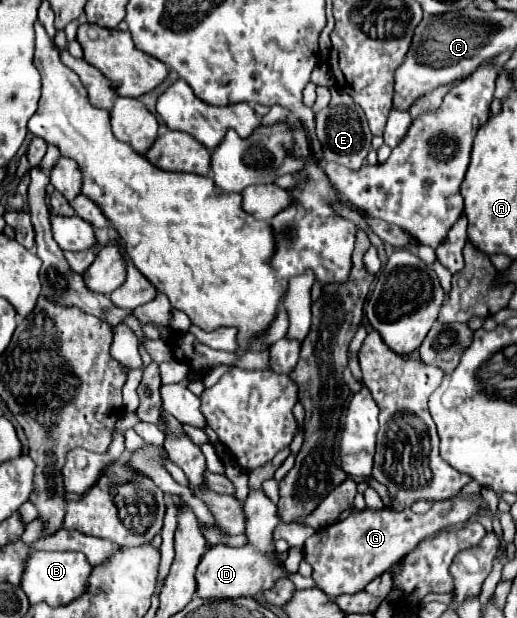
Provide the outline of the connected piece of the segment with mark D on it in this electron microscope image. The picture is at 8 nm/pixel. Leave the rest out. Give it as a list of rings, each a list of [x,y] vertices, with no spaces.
[[[251,489],[249,497],[245,501],[245,517],[247,517],[247,529],[245,535],[249,537],[249,545],[245,547],[231,547],[231,545],[211,545],[207,547],[205,555],[201,557],[201,563],[197,567],[195,579],[197,579],[197,597],[203,599],[235,599],[243,595],[257,595],[265,589],[269,589],[275,579],[285,577],[283,567],[277,565],[277,559],[273,557],[273,529],[277,527],[277,505],[269,501],[269,497],[261,489]]]

